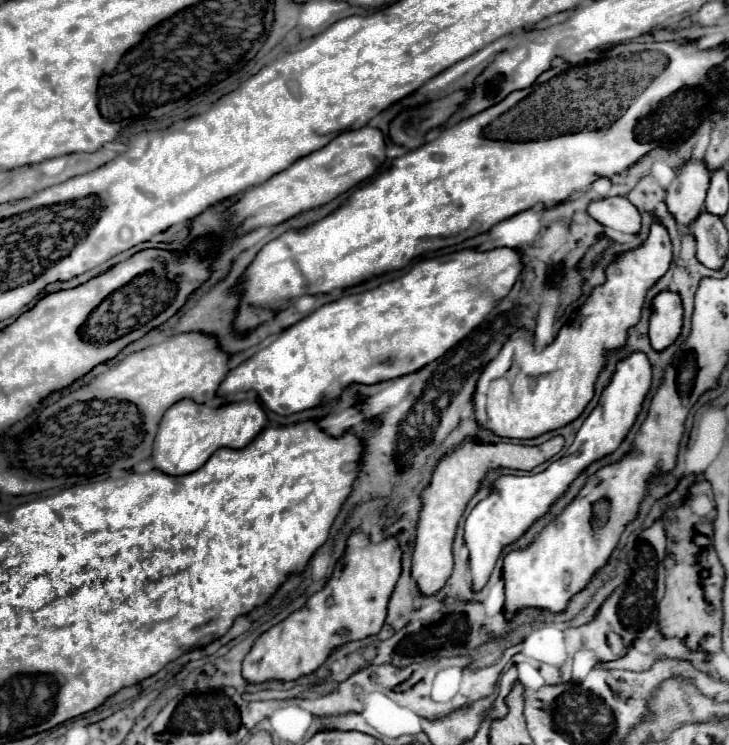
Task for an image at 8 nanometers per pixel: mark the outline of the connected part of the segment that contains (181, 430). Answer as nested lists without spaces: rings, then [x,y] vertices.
[[[181,400],[161,418],[153,442],[151,462],[157,470],[171,476],[191,474],[199,470],[219,448],[245,448],[263,430],[265,422],[267,416],[259,402],[233,402],[219,408],[209,408],[205,404],[195,404],[193,400]]]

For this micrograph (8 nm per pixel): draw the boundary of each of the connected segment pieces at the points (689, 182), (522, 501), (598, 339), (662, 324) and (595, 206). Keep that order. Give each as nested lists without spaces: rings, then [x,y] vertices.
[[[687,160],[675,174],[667,188],[667,208],[681,224],[691,224],[705,208],[705,194],[709,188],[709,176],[705,162]]]
[[[633,352],[629,358],[617,362],[615,372],[609,384],[603,388],[597,406],[585,418],[583,426],[579,428],[565,456],[551,462],[539,474],[529,474],[529,476],[503,474],[495,480],[489,496],[483,498],[469,512],[465,520],[465,544],[471,554],[469,560],[471,560],[471,574],[473,574],[473,590],[481,590],[487,584],[489,574],[503,546],[515,542],[537,518],[541,518],[583,468],[603,458],[605,454],[613,452],[623,442],[629,428],[637,420],[637,414],[641,410],[645,394],[649,392],[649,386],[651,386],[651,364],[643,352]]]
[[[653,218],[647,240],[615,256],[605,268],[605,282],[591,290],[575,320],[561,326],[551,344],[537,352],[533,330],[503,344],[477,382],[477,422],[503,438],[535,438],[575,420],[593,398],[595,380],[605,366],[605,352],[625,344],[627,330],[639,322],[647,290],[667,272],[669,264],[669,232]]]
[[[663,290],[651,302],[649,338],[655,350],[663,350],[675,342],[683,324],[683,306],[677,292]]]
[[[623,196],[595,200],[589,204],[587,212],[605,228],[613,228],[625,234],[635,234],[641,228],[641,216],[637,208]]]

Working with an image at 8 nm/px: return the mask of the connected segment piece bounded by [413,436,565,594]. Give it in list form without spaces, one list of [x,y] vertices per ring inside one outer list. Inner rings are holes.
[[[555,436],[539,446],[523,446],[513,442],[497,442],[497,444],[483,444],[473,438],[465,438],[457,448],[449,454],[439,458],[439,464],[433,470],[431,482],[421,492],[421,512],[419,512],[419,526],[413,550],[413,576],[421,594],[437,594],[453,570],[453,538],[457,532],[459,518],[479,488],[481,478],[491,468],[513,468],[513,470],[531,470],[537,464],[543,464],[551,456],[555,456],[563,448],[563,436]]]

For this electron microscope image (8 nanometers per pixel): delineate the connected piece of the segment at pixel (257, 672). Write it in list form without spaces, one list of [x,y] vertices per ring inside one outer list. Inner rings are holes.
[[[353,530],[351,536],[347,538],[347,548],[343,556],[337,560],[333,576],[327,580],[327,584],[319,592],[315,592],[303,608],[291,612],[283,622],[271,626],[255,640],[253,648],[243,660],[243,678],[247,682],[297,680],[303,674],[315,672],[337,646],[377,634],[387,618],[387,602],[399,580],[399,574],[401,574],[401,548],[395,538],[385,538],[379,544],[373,544],[363,530]]]

